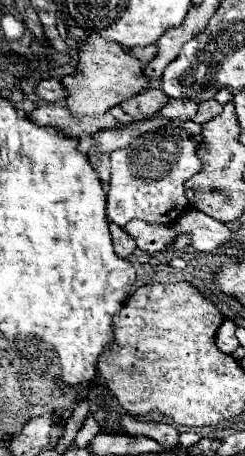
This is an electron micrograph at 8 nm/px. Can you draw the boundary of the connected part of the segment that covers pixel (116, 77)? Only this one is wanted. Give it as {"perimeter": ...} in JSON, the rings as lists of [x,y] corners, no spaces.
{"perimeter":[[[91,32],[91,36],[81,46],[77,72],[73,76],[65,76],[61,84],[67,90],[65,104],[77,116],[103,116],[113,106],[147,88],[145,78],[139,70],[139,60],[135,60],[119,44],[109,44],[101,40],[101,36],[97,36],[95,32]]]}

